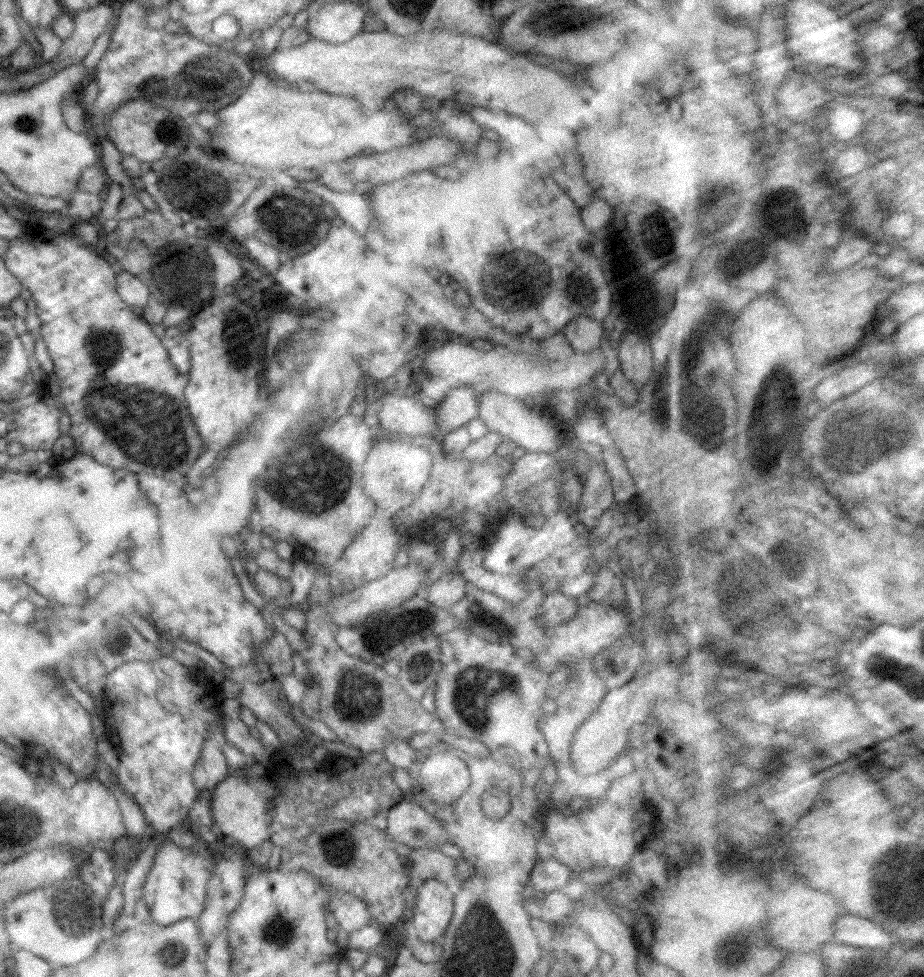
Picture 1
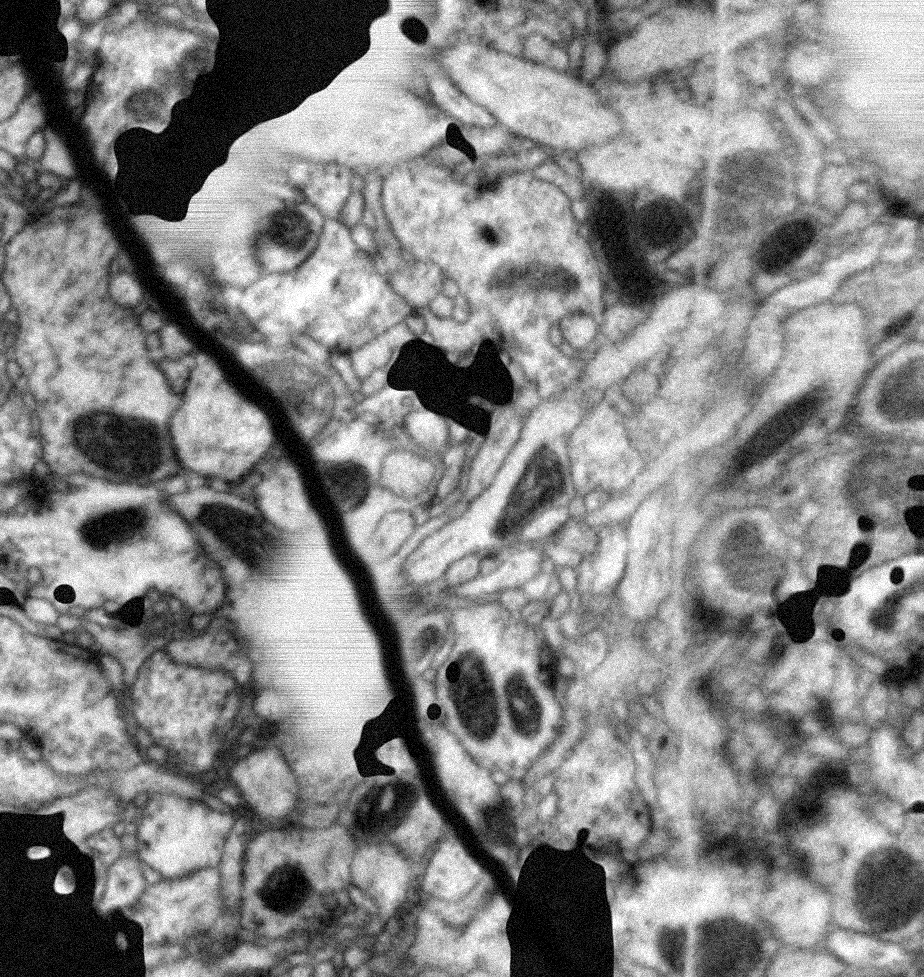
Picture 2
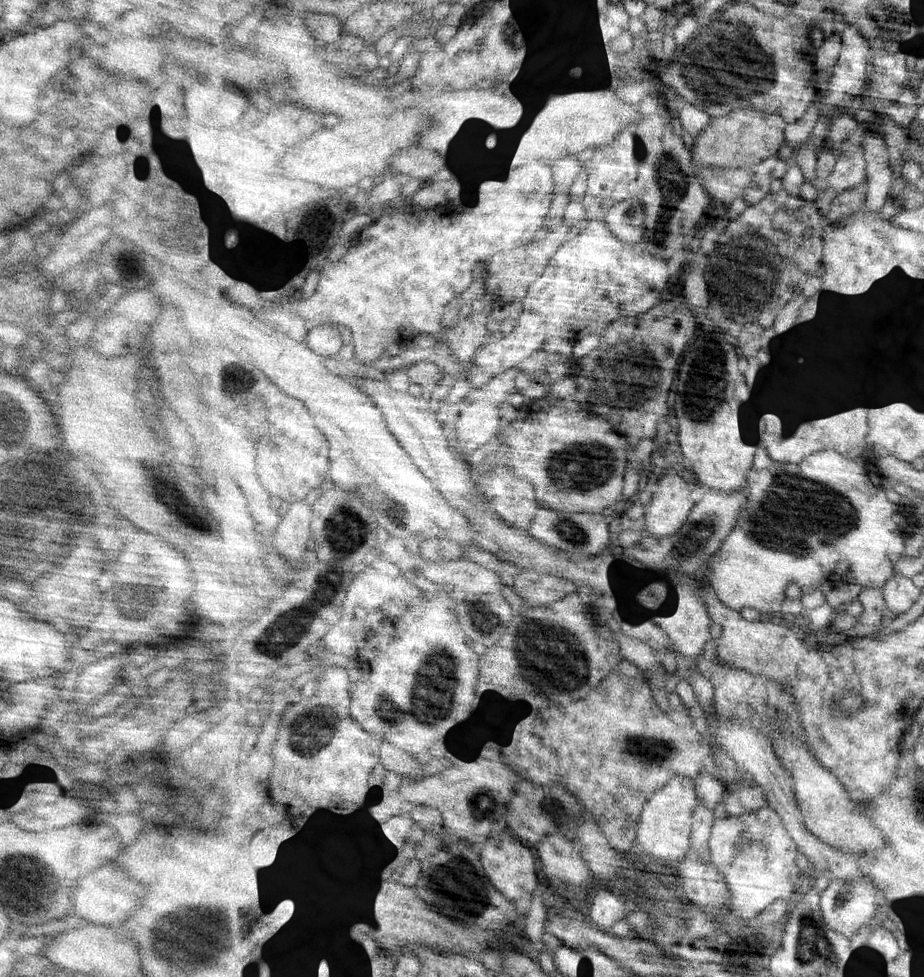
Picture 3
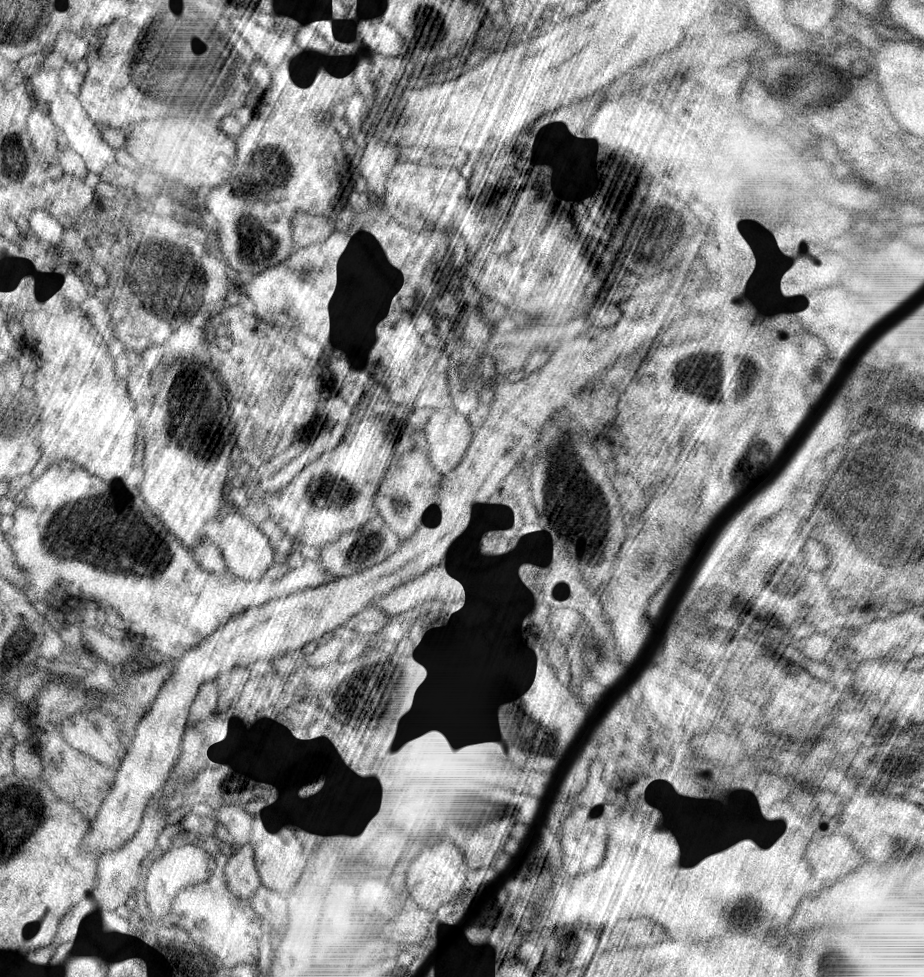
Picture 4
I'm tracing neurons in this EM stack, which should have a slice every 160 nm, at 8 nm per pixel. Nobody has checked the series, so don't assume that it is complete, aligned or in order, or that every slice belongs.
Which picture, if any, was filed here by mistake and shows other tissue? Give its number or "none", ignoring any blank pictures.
none

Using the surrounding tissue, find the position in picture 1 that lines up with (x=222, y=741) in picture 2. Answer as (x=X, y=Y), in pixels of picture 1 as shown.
(x=199, y=776)

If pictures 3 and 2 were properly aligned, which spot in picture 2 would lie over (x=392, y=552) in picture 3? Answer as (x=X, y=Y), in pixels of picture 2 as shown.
(x=510, y=565)

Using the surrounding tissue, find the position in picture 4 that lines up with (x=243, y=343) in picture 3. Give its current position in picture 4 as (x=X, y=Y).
(x=694, y=335)

